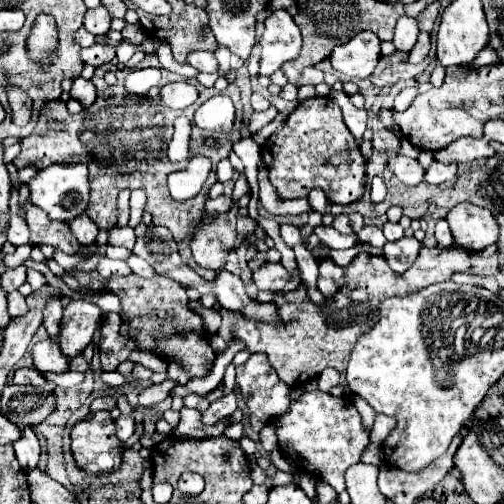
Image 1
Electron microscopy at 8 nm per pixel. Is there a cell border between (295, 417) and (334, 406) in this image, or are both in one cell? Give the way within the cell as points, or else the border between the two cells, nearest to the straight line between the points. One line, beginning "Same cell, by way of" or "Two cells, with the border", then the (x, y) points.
Same cell, by way of (312, 426)

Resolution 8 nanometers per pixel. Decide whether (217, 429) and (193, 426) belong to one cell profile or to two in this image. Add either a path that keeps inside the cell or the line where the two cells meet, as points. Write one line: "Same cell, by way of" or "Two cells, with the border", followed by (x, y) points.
Same cell, by way of (205, 428)

